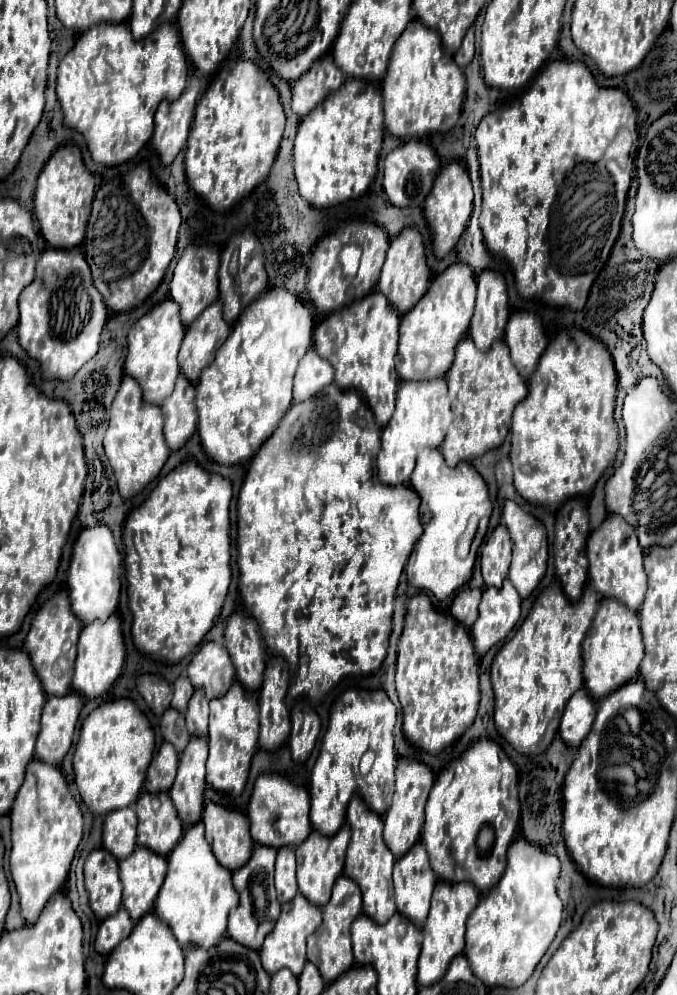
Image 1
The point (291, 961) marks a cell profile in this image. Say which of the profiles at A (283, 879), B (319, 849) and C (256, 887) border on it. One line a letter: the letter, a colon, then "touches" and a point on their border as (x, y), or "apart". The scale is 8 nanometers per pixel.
A: touches (290, 900)
B: touches (308, 900)
C: touches (272, 929)

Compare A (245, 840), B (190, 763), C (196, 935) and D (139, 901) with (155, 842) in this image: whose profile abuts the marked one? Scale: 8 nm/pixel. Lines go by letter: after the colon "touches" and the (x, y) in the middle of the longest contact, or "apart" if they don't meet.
A: apart
B: touches (175, 810)
C: touches (177, 844)
D: touches (152, 851)

